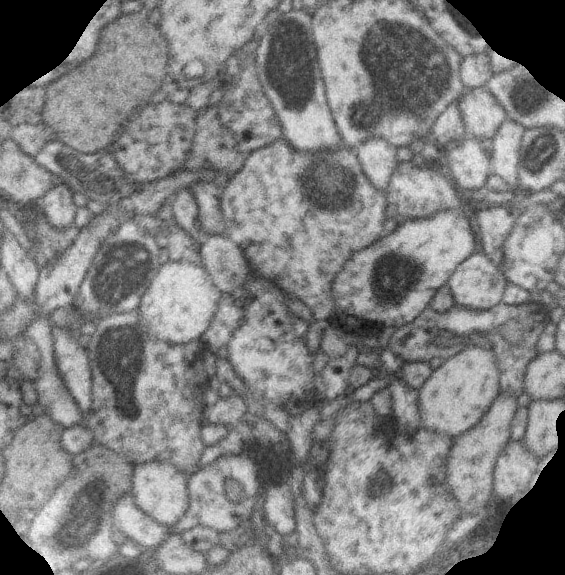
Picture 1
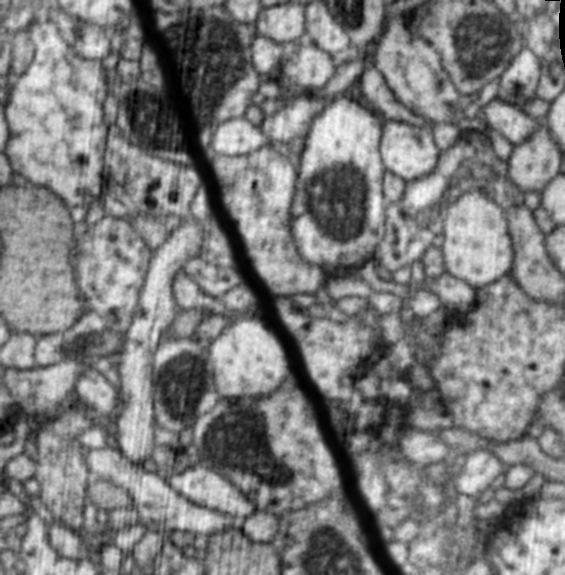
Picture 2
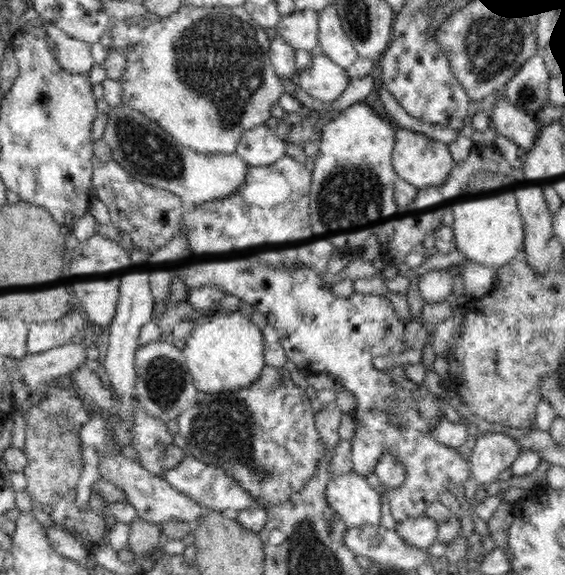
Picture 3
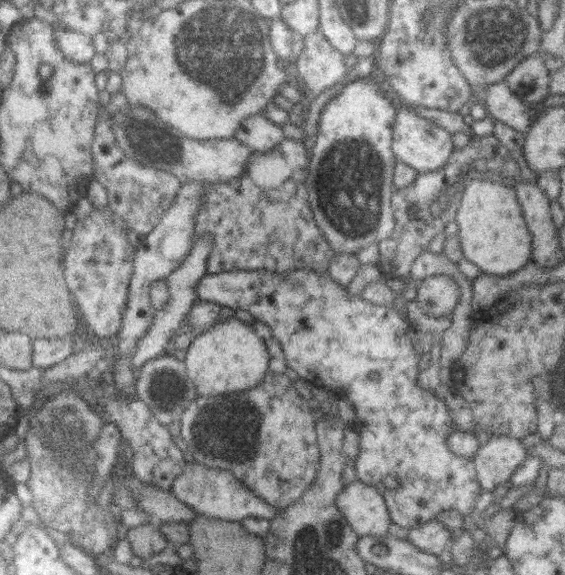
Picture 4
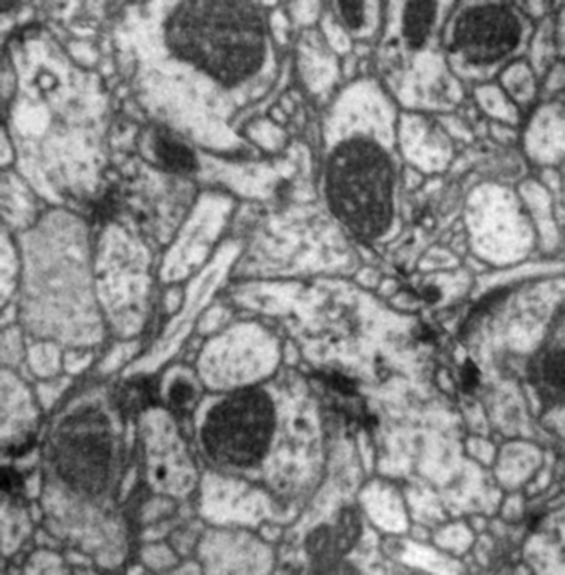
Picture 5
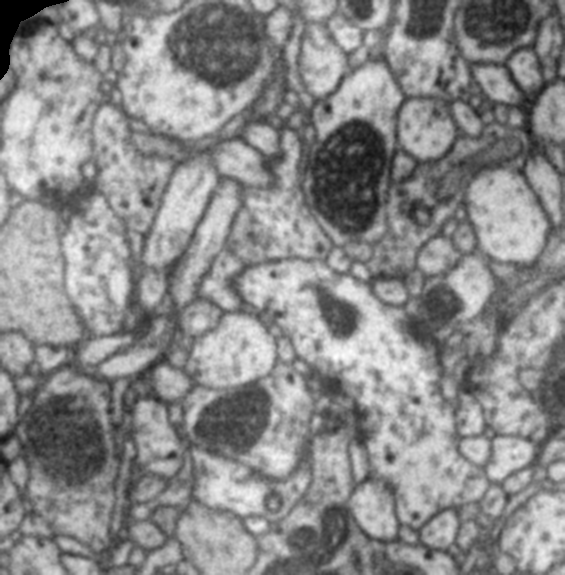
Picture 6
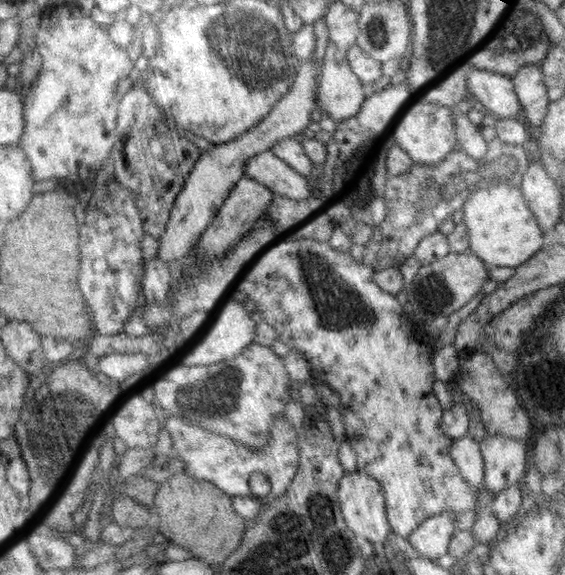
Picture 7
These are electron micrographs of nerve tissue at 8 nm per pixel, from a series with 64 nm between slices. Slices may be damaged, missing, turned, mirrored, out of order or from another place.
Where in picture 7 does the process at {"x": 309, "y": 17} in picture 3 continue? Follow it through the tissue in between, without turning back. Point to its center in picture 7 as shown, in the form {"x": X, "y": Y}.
{"x": 342, "y": 23}

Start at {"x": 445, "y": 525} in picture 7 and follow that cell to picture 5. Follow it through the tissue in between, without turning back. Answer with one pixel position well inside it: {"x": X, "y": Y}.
{"x": 455, "y": 539}

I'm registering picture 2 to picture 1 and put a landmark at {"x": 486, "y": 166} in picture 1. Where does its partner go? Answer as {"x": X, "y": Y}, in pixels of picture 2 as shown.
{"x": 321, "y": 55}

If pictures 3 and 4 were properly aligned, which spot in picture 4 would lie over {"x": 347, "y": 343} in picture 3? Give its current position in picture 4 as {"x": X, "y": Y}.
{"x": 349, "y": 355}

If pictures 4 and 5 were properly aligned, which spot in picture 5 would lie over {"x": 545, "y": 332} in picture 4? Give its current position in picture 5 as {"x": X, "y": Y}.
{"x": 535, "y": 321}

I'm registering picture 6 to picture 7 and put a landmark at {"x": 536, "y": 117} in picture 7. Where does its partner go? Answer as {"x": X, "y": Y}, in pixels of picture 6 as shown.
{"x": 533, "y": 99}

